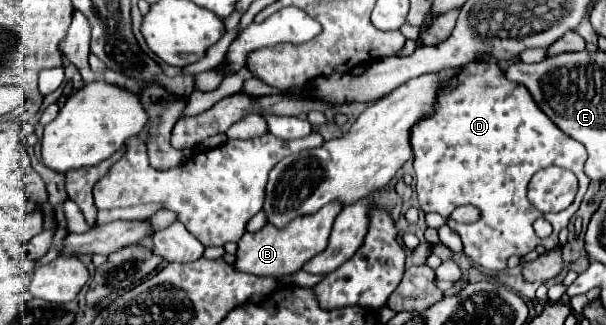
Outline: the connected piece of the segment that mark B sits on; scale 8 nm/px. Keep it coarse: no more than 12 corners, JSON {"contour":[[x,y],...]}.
{"contour":[[343,204],[237,242],[235,268],[281,276],[327,248]]}

